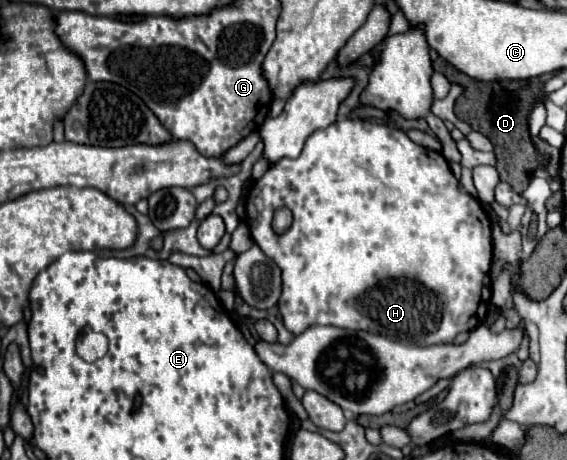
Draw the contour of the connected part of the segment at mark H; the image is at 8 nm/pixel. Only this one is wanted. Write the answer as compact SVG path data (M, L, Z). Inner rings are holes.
M339 118L331 126L313 132L299 158L281 158L277 160L255 184L251 186L249 198L247 198L247 226L251 232L251 238L255 244L279 264L283 270L283 294L279 298L279 312L283 316L283 324L289 332L295 336L301 334L305 328L315 324L331 324L337 328L347 330L365 330L379 336L387 336L389 340L407 344L407 346L431 346L431 344L443 344L453 342L455 336L463 330L475 328L475 302L477 302L477 324L483 322L489 300L491 300L491 222L485 214L483 206L477 198L469 196L467 192L461 192L459 182L455 180L447 160L443 154L435 150L427 150L425 146L415 144L407 138L407 134L395 126L377 124L361 118ZM281 206L287 206L293 212L293 224L291 228L277 236L271 230L273 212Z

